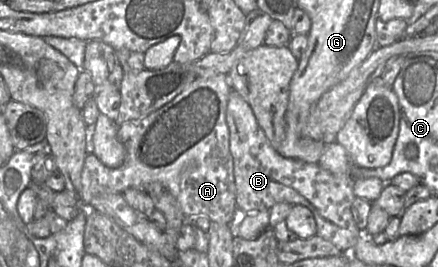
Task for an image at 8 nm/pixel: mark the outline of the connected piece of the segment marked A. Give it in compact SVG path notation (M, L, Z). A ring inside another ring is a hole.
M216 73L197 77L173 100L160 109L140 119L127 121L118 126L117 137L124 145L126 158L118 168L105 166L92 152L85 157L81 175L81 203L89 206L95 196L123 193L128 188L145 189L150 183L159 182L178 201L184 215L207 215L211 221L229 224L237 210L234 162L230 152L229 128L226 110L232 91L228 74Z

